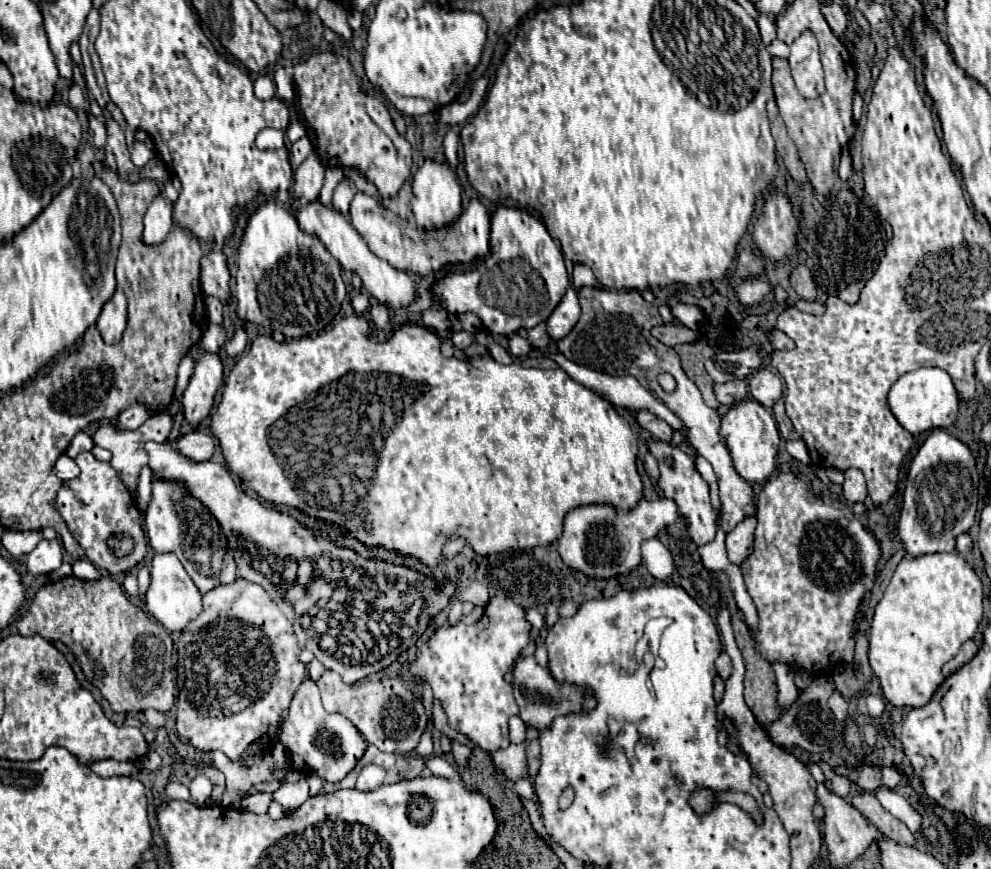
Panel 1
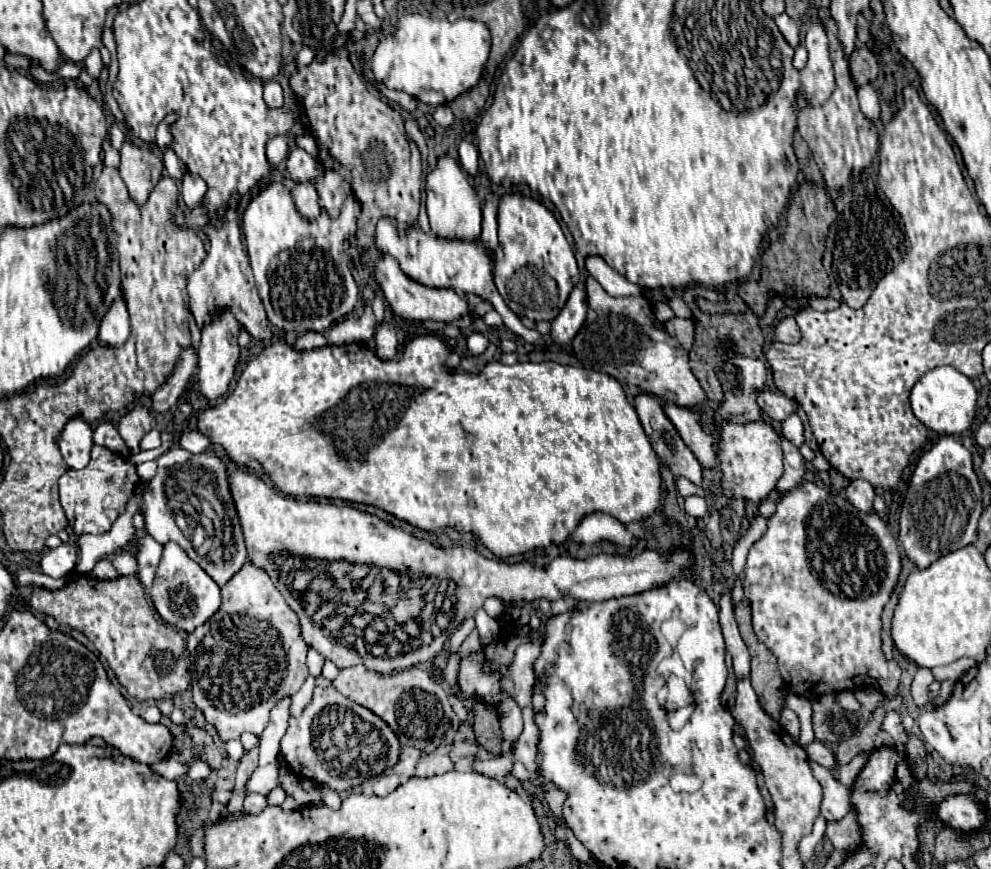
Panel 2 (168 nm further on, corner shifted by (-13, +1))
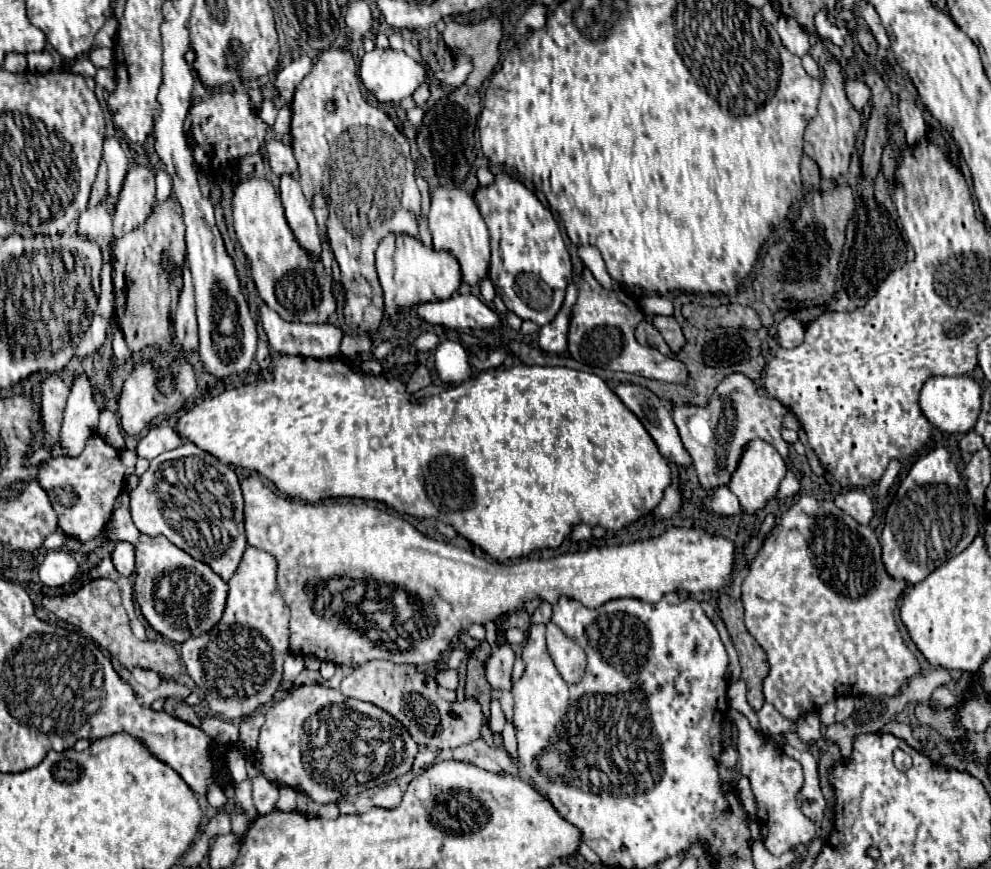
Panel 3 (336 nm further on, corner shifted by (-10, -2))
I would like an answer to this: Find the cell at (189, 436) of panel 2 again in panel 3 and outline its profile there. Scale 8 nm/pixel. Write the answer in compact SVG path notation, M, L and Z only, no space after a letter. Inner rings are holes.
M157 426L151 428L147 432L147 436L141 438L139 446L137 446L137 456L145 458L145 460L153 460L155 456L167 452L167 450L175 450L183 446L183 438L179 436L179 432L171 426Z

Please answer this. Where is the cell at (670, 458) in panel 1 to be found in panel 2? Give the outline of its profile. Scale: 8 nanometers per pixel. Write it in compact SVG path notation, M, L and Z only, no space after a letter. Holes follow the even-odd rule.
M640 393L634 397L634 409L640 417L640 423L656 451L656 455L670 467L674 475L690 479L694 485L700 485L700 461L684 445L676 427L670 423L662 411L660 401L654 395Z

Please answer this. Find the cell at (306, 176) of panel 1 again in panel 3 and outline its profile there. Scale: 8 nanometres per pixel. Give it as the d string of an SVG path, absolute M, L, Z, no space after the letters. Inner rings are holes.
M281 176L281 200L285 208L285 218L297 238L297 242L305 248L311 250L311 254L321 252L321 242L319 242L319 232L313 216L311 202L305 198L299 182L295 182L289 176Z

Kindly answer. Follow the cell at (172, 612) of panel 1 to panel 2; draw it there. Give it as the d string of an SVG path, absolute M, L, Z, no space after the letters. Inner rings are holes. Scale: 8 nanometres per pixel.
M174 541L164 545L164 553L158 563L154 583L150 587L150 597L158 615L172 627L182 629L186 633L192 633L196 627L206 623L218 611L222 601L220 587L214 583L214 579L196 561L192 561Z

